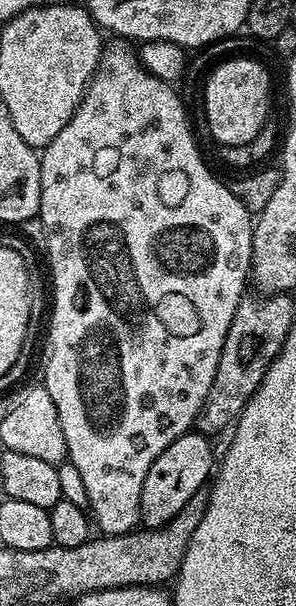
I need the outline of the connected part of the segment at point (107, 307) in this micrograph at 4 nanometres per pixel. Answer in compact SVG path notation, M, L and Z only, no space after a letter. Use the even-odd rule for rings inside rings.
M111 43L106 45L95 77L73 118L65 130L61 130L61 134L57 134L57 138L53 138L53 142L42 149L39 161L41 206L37 218L43 224L47 260L51 263L51 284L55 287L51 329L47 332L47 365L43 368L41 383L49 390L53 406L57 406L57 418L65 434L67 460L77 466L81 482L85 482L87 508L94 527L105 536L124 536L127 532L136 531L140 523L141 486L145 486L145 474L149 474L149 466L157 462L157 458L173 441L192 431L203 409L205 394L209 394L209 386L213 386L213 374L217 374L217 362L221 358L229 326L237 306L244 298L243 286L249 282L253 216L230 192L228 185L219 181L199 157L199 148L195 145L195 136L187 121L187 108L182 98L171 89L174 87L143 68L130 43Z

